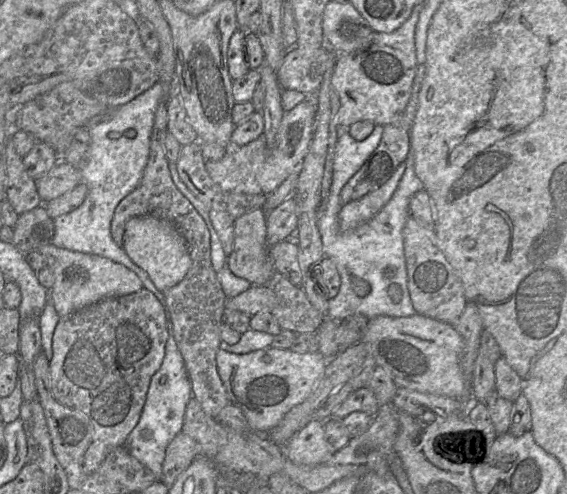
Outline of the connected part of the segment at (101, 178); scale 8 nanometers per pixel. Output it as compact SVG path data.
M156 83L129 103L117 108L108 108L106 112L95 116L87 123L91 140L87 161L81 167L81 182L87 185L87 196L77 209L55 218L52 239L52 243L59 248L99 255L126 266L139 276L144 288L151 291L163 307L169 307L164 293L155 286L147 272L131 260L123 247L114 241L111 221L118 204L137 188L142 179L149 158L155 113L159 103L166 96L167 88L161 83Z

